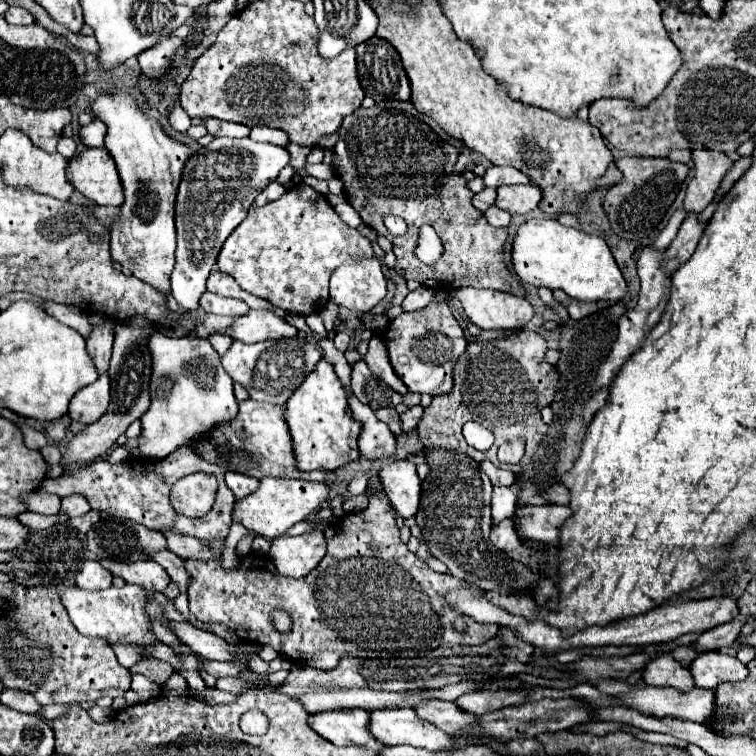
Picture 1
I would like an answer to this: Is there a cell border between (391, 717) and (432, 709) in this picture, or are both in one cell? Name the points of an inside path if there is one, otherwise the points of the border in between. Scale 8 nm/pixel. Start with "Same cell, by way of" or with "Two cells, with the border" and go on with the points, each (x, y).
Two cells, with the border (413, 708), (415, 714), (421, 720), (424, 720), (429, 724), (433, 724), (433, 726), (439, 728), (440, 731), (452, 735)

